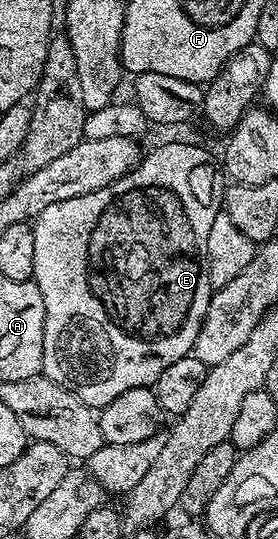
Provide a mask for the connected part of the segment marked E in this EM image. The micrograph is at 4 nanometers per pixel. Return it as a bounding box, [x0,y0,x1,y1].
[33,143,227,409]

